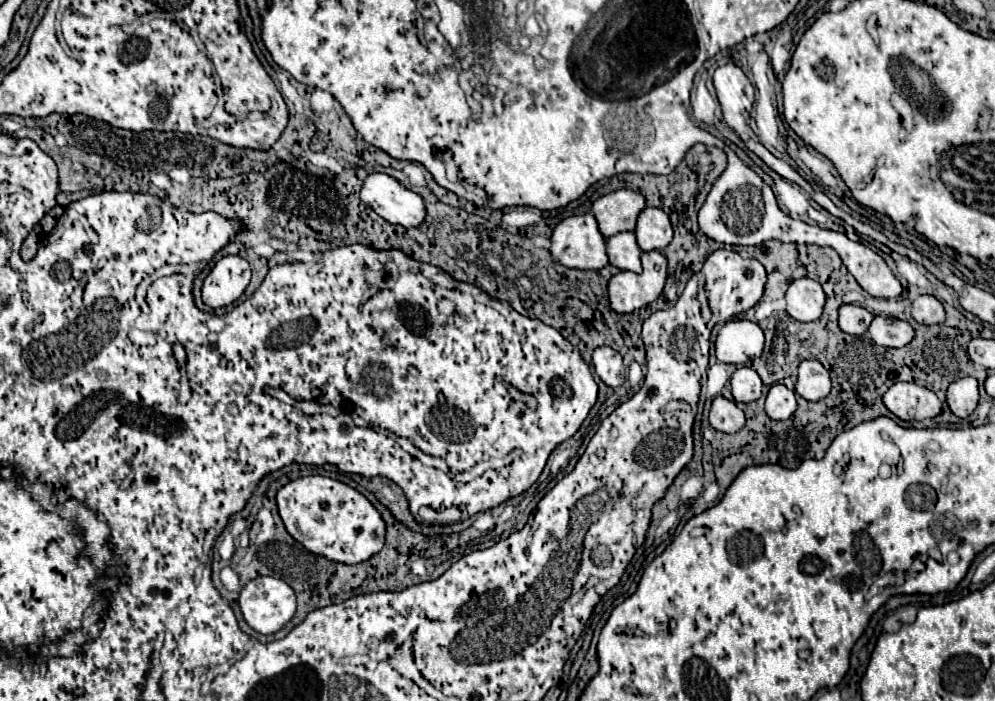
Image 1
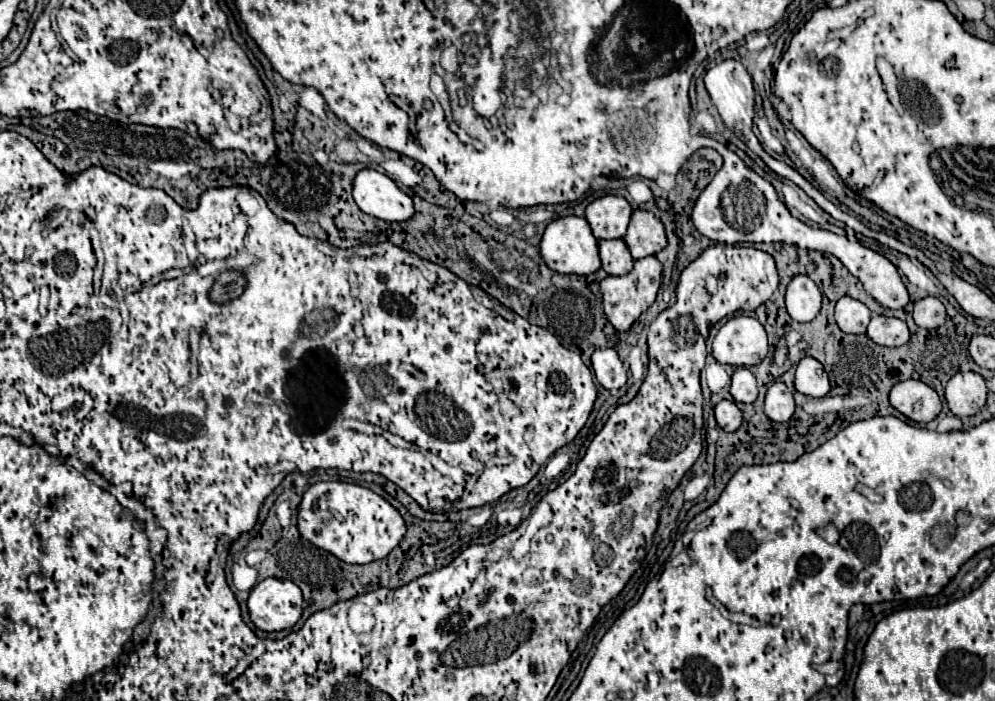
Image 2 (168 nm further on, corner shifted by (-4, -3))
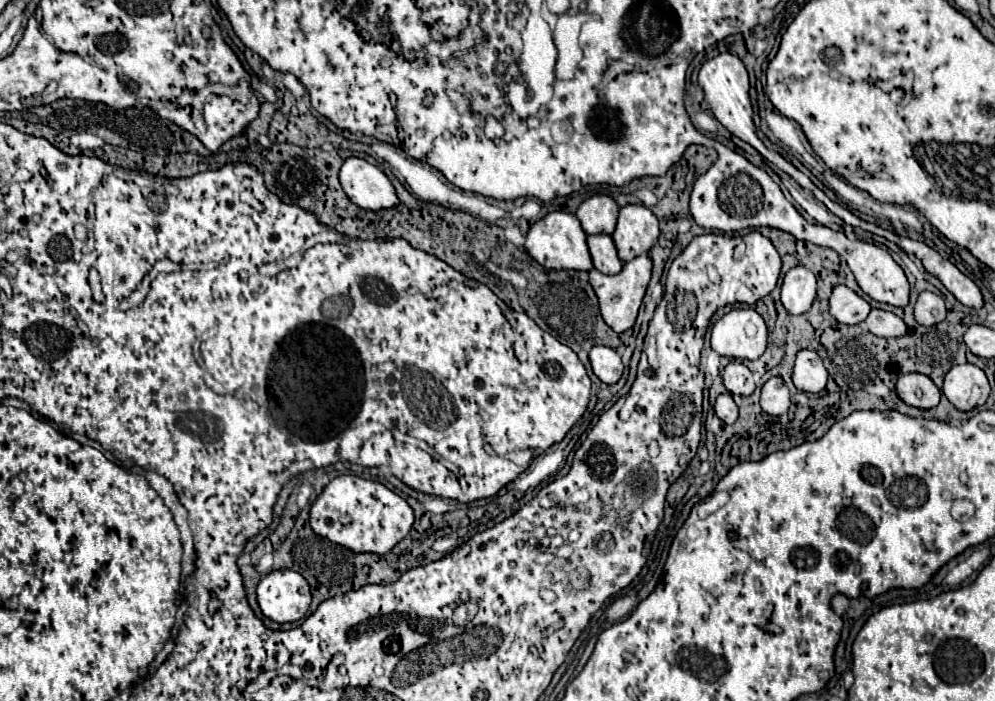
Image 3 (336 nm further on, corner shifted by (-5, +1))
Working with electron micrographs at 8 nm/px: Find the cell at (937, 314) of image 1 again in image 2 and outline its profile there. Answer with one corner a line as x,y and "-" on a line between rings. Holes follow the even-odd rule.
924,297
914,305
914,323
922,329
936,329
946,321
946,311
940,299

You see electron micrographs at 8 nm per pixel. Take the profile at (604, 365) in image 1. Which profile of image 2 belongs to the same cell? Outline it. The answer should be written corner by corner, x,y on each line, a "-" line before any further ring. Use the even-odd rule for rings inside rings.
596,349
592,353
592,369
598,383
608,391
626,385
626,369
614,349

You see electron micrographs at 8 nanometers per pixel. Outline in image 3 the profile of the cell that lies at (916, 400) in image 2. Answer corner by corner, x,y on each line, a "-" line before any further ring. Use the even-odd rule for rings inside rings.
909,373
909,375
899,377
897,395
901,401
905,401
911,407
933,409
939,405
941,391
937,389
937,385
927,375

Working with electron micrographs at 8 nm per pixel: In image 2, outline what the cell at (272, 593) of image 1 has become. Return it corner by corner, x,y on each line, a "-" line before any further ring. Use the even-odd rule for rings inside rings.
268,577
254,585
248,599
250,619
264,631
292,629
302,617
304,599
296,583

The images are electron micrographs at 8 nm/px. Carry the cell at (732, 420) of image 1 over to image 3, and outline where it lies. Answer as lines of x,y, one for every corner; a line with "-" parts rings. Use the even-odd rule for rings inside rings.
719,395
717,397
717,401
715,401
715,413
717,413
717,417
723,421
723,423
727,423
727,425
731,425
731,423
735,423
737,421
737,417
739,417
739,409
737,409
737,405
735,405
735,401
733,401
733,397
731,395

